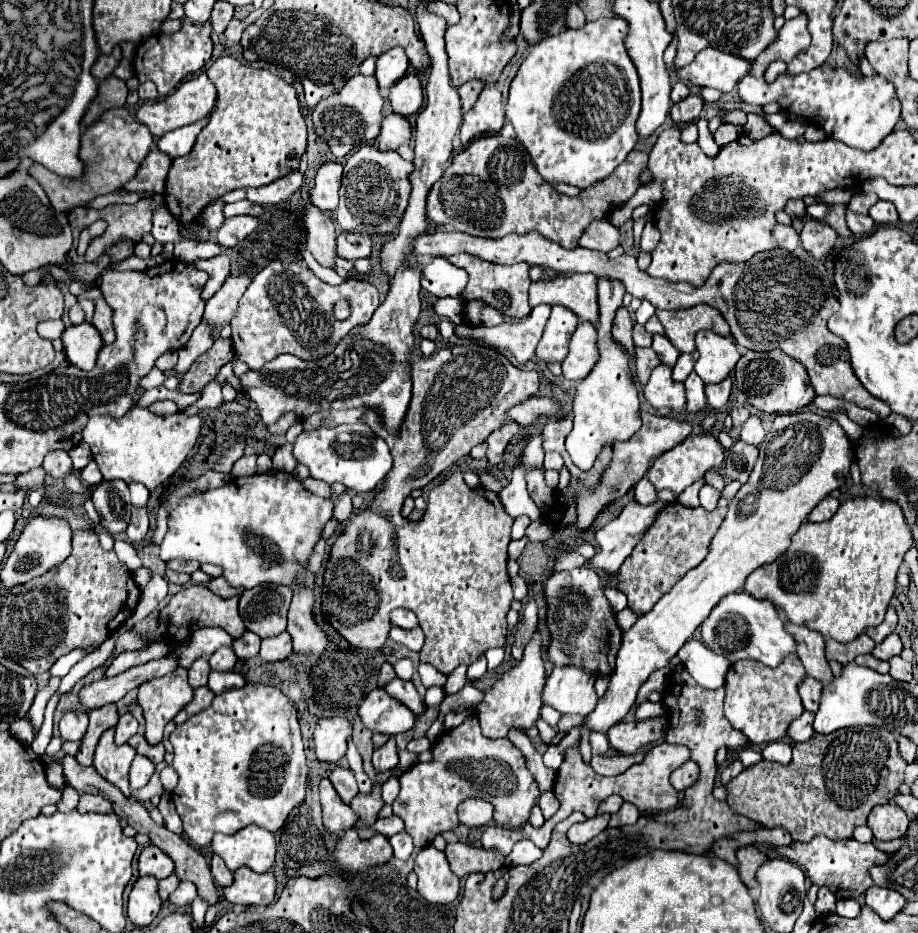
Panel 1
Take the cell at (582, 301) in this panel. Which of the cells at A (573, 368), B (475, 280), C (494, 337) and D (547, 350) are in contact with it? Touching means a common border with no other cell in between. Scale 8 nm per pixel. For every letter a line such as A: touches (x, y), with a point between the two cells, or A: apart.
A: touches (588, 322)
B: touches (527, 296)
C: touches (542, 303)
D: touches (568, 309)

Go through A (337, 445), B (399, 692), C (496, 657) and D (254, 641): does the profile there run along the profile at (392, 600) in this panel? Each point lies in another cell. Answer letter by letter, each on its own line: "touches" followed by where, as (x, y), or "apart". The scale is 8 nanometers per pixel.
A: touches (387, 446)
B: apart
C: touches (492, 647)
D: apart

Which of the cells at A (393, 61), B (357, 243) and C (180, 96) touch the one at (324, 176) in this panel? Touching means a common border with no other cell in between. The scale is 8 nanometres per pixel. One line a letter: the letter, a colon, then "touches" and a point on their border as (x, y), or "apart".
A: apart
B: apart
C: apart

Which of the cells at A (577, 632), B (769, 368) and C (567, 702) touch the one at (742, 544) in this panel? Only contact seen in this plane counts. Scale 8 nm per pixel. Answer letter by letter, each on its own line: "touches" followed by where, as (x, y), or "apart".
A: touches (616, 654)
B: touches (786, 414)
C: touches (592, 710)

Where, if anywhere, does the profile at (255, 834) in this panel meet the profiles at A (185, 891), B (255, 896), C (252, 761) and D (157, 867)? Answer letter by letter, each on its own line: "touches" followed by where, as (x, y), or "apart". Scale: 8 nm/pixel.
A: apart
B: touches (252, 870)
C: touches (238, 830)
D: apart

